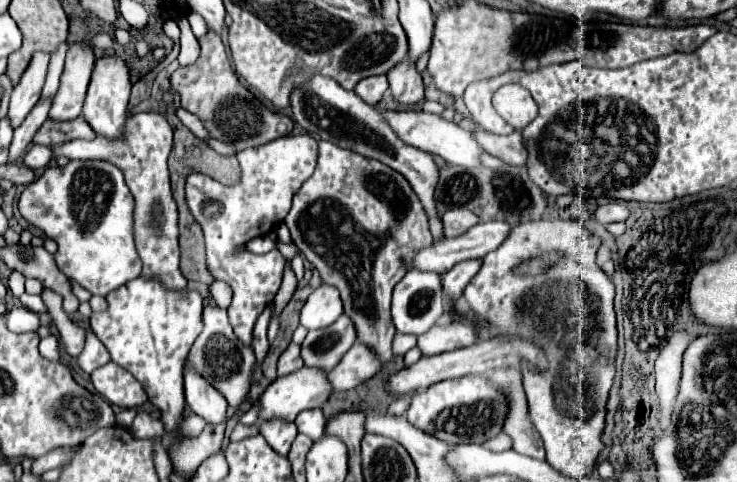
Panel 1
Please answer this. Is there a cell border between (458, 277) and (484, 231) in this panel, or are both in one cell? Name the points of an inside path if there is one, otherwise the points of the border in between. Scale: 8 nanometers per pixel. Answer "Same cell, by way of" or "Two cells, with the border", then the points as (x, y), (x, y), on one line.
Two cells, with the border (442, 275), (444, 275), (444, 273), (447, 273), (449, 270), (452, 270), (455, 264), (461, 263), (463, 262), (463, 260), (482, 259)

